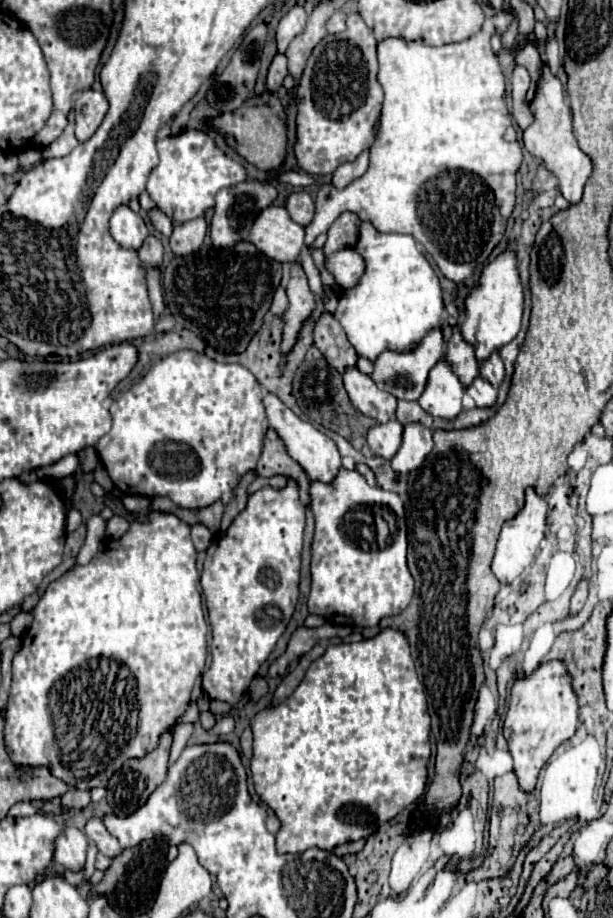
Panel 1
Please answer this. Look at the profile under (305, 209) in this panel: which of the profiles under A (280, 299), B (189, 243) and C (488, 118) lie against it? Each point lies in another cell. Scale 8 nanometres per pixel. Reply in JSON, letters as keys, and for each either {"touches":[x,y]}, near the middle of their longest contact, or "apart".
{"A":"apart","B":"apart","C":{"touches":[314,213]}}

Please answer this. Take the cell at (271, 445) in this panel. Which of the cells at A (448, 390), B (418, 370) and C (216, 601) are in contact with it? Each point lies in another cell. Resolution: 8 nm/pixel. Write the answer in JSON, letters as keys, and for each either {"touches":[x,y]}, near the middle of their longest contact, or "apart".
{"A":"apart","B":"apart","C":{"touches":[298,490]}}

